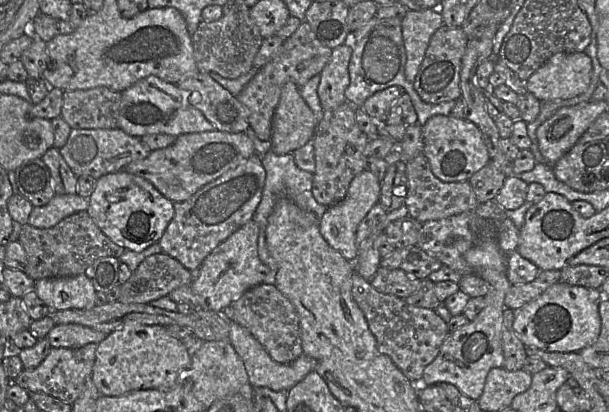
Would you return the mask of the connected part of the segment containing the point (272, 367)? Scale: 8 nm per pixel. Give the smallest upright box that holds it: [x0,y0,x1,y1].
[229,322,318,391]

